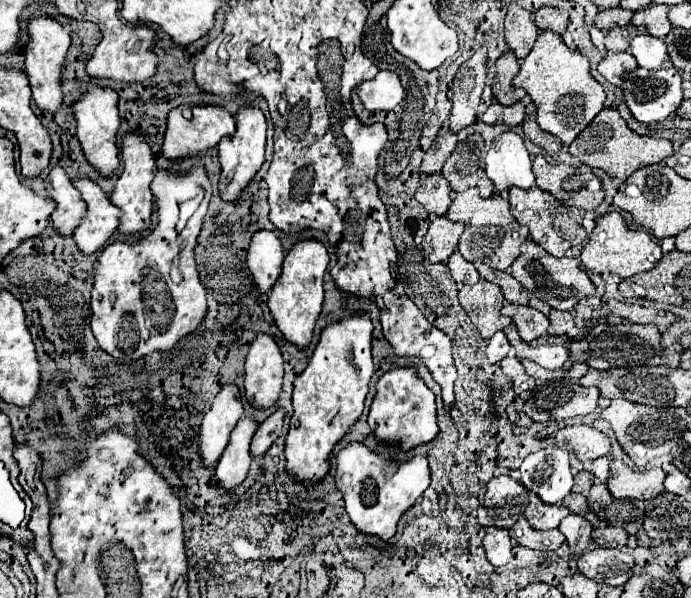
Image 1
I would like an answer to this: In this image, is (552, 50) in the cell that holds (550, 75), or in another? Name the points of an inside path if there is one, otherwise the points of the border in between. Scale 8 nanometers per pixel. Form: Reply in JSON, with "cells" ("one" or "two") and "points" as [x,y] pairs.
{"cells":"one","points":[[547,63]]}

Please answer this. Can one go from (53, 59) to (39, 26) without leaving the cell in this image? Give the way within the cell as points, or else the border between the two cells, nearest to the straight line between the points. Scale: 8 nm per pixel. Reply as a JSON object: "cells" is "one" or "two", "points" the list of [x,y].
{"cells":"one","points":[[44,44]]}

